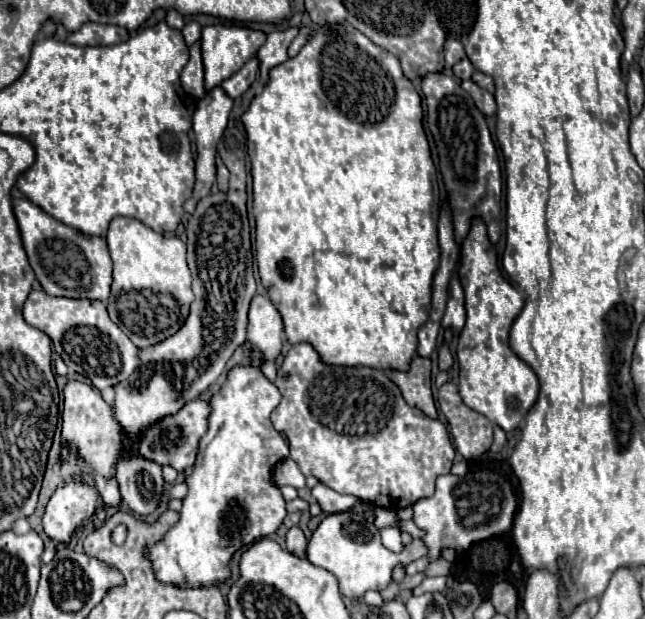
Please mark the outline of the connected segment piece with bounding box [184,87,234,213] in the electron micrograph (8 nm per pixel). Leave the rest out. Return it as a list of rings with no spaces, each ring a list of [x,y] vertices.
[[[214,87],[204,99],[198,101],[198,109],[194,113],[194,133],[196,133],[196,147],[198,147],[198,159],[196,159],[196,185],[194,185],[194,193],[192,193],[192,199],[188,199],[184,203],[184,209],[188,213],[194,211],[198,199],[206,197],[210,193],[210,187],[216,179],[216,167],[214,167],[214,157],[216,157],[216,145],[226,129],[226,123],[228,123],[228,115],[230,115],[230,109],[232,109],[232,97],[222,89],[222,87]]]

